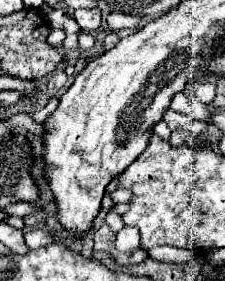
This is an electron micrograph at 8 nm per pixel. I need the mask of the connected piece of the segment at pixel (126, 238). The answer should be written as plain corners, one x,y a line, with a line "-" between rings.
125,226
116,237
115,247
119,251
134,251
140,247
140,234
137,228

